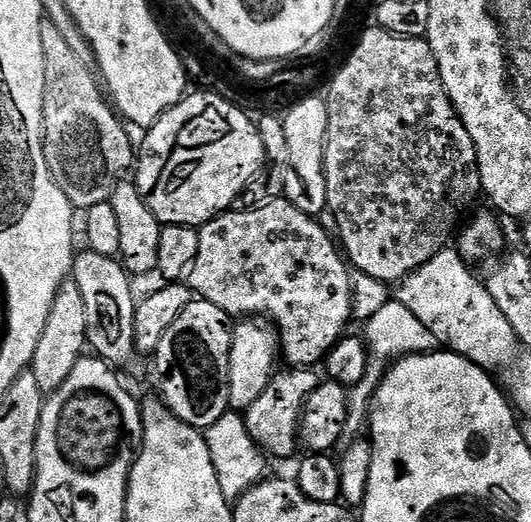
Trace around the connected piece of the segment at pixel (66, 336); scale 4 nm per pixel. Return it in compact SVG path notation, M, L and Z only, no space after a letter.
M67 278L60 290L56 290L56 298L52 302L52 310L48 314L48 322L44 322L44 334L40 334L40 342L36 342L36 354L32 354L32 362L28 371L36 374L36 382L40 382L43 394L55 392L72 374L76 362L80 362L88 348L88 313L84 307L84 297L80 295L80 286L72 278Z

